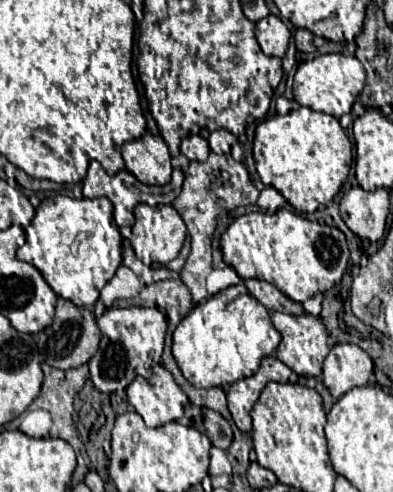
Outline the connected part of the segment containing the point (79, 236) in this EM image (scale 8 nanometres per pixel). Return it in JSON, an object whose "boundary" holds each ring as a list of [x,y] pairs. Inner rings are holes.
{"boundary":[[[60,194],[48,196],[40,202],[36,216],[26,228],[26,244],[18,248],[18,258],[36,266],[56,296],[80,308],[96,304],[102,286],[122,262],[122,236],[114,224],[112,203],[108,198],[76,200]]]}

